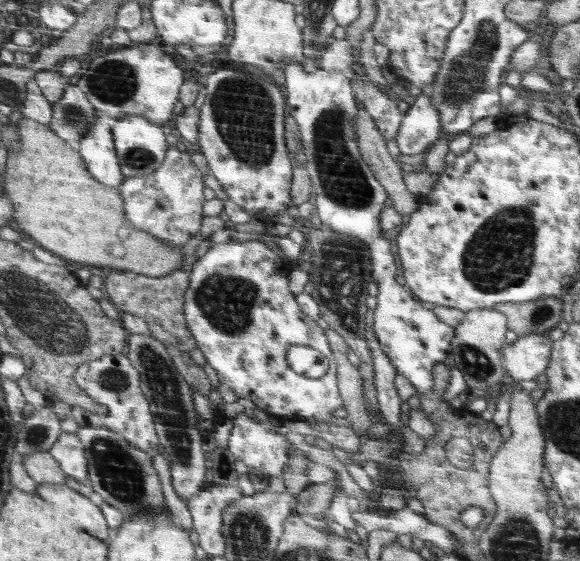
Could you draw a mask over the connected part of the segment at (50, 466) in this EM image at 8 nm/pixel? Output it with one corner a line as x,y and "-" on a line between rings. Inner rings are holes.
51,451
27,455
23,464
39,484
67,484
69,473
64,471
63,466
60,465
60,462
52,455

